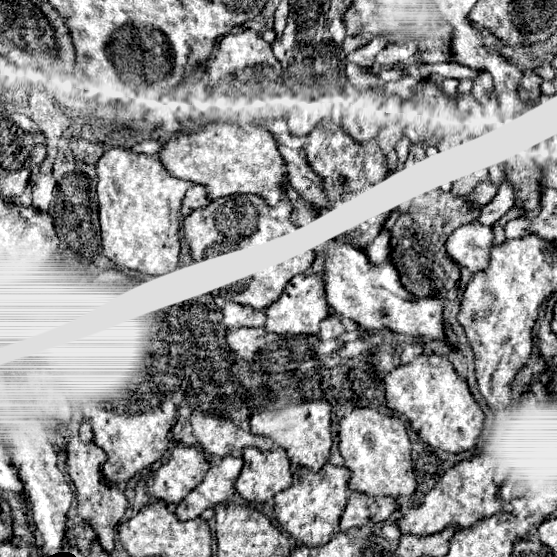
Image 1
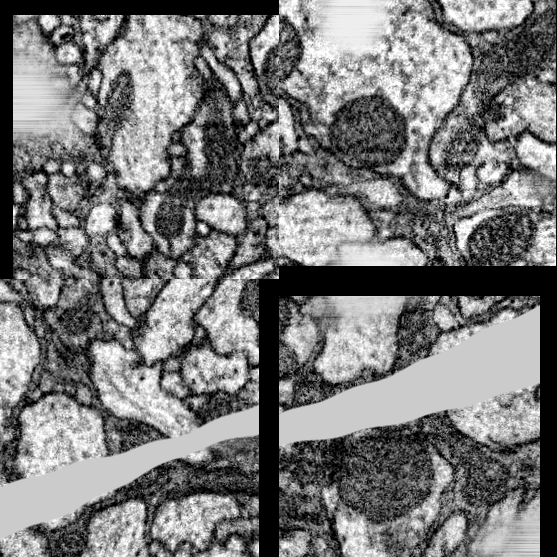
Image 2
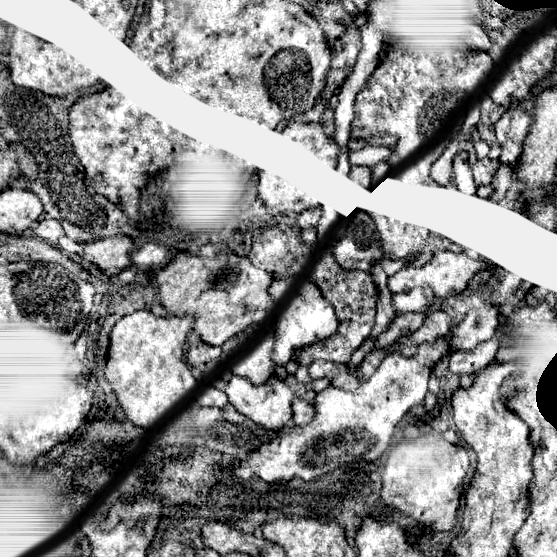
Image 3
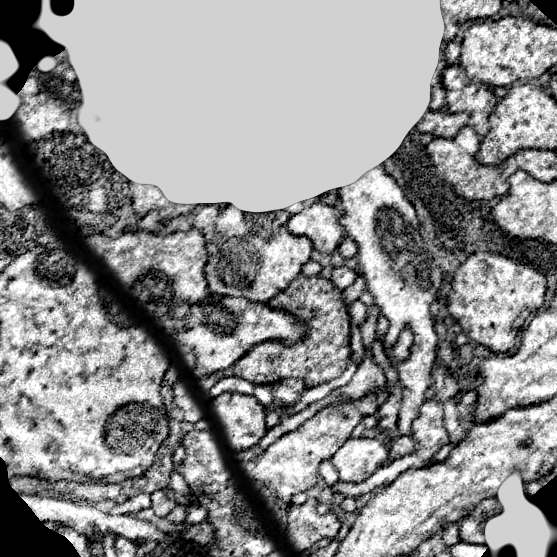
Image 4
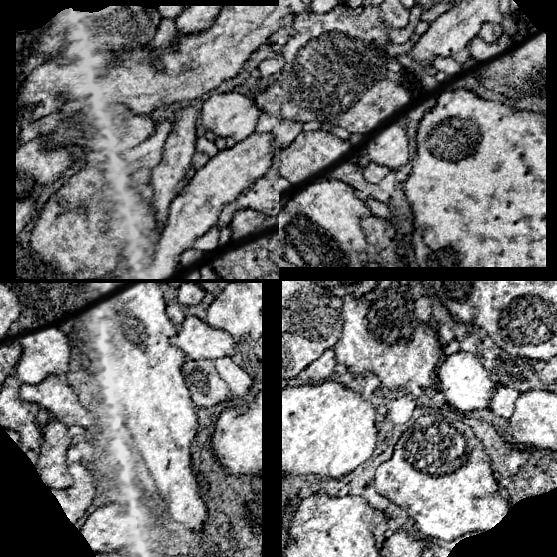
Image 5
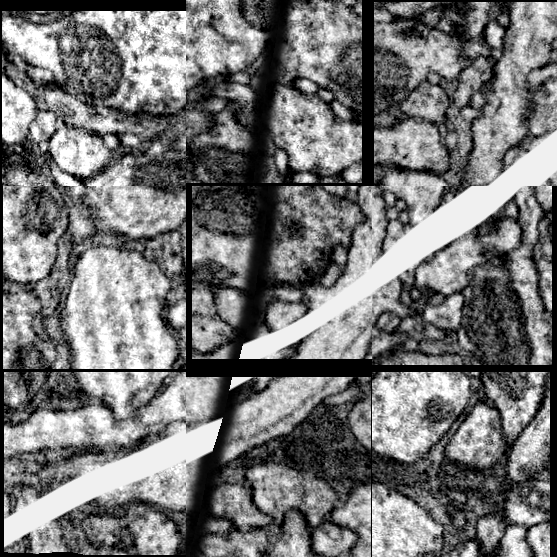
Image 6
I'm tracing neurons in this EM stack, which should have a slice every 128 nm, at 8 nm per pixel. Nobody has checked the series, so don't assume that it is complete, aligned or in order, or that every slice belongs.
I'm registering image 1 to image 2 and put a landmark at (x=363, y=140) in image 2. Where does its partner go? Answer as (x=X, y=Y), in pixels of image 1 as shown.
(x=144, y=72)

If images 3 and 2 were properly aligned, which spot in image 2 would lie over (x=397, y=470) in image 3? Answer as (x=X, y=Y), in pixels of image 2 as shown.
(x=94, y=431)

